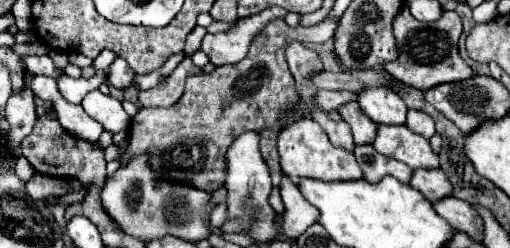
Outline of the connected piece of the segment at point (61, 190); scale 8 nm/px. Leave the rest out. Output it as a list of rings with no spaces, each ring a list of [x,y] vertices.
[[[35,172],[29,182],[25,182],[23,190],[25,190],[25,194],[29,194],[31,198],[37,198],[37,200],[45,200],[47,196],[63,196],[67,192],[65,182],[61,178],[45,176],[39,172]]]

